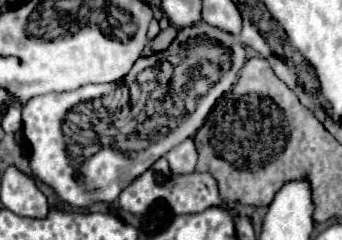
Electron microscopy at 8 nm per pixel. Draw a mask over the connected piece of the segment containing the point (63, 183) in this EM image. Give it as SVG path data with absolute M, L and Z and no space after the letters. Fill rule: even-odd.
M205 24L185 26L185 28L179 30L177 38L173 40L173 44L167 50L139 58L135 62L135 66L131 68L131 72L129 72L129 80L135 80L135 76L139 72L143 72L145 68L169 60L179 50L183 40L195 38L195 30L203 30L203 36L207 36L211 42L219 42L221 46L229 46L233 50L233 64L231 64L231 70L225 72L217 80L217 84L213 84L211 90L205 96L199 98L197 110L187 114L187 134L185 132L181 134L181 128L177 126L169 134L151 140L147 144L147 148L137 150L137 152L121 152L119 148L103 146L103 140L95 138L93 100L105 96L109 90L115 88L115 84L87 84L87 86L81 86L81 88L71 90L71 92L61 92L61 94L59 92L51 92L51 94L35 96L35 98L25 102L25 106L21 108L21 114L23 114L23 126L25 126L25 130L23 130L25 132L25 140L31 146L29 166L31 166L33 176L53 190L57 202L61 202L67 208L75 208L75 210L87 210L87 208L91 208L93 204L99 204L99 202L107 202L107 204L115 202L119 198L121 190L125 190L129 184L133 184L161 156L165 156L171 148L175 148L177 144L181 144L189 136L195 136L195 132L203 126L203 122L207 120L207 116L213 110L213 106L217 104L217 100L225 92L229 92L233 88L233 82L237 80L239 70L247 62L247 52L245 52L245 48L243 48L243 44L239 42L237 36L231 36L231 34L223 36L221 34L221 40L217 40L217 38L211 38L213 28L209 28ZM89 150L93 154L89 154ZM75 162L77 162L77 168L75 168Z

